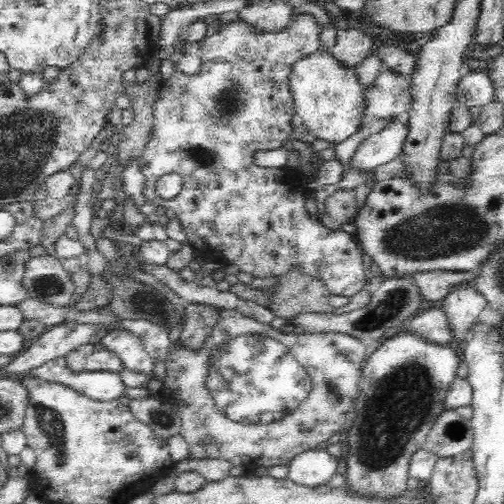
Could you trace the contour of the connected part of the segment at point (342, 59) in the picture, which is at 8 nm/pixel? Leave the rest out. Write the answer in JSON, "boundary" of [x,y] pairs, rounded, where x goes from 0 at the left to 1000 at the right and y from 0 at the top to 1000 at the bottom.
{"boundary":[[[675,58],[669,62],[665,89],[655,105],[683,135],[702,139],[740,97],[738,77],[722,63]]]}

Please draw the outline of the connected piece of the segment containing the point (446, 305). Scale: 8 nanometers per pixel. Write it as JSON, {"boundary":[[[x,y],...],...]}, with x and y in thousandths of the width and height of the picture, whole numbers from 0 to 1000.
{"boundary":[[[913,558],[893,565],[877,595],[877,615],[889,625],[901,675],[917,679],[931,671],[940,639],[962,611],[966,595],[944,575],[938,562]]]}

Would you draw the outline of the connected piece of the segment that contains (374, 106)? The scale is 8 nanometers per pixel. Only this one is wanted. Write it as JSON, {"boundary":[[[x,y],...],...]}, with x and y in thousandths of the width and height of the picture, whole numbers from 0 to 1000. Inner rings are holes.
{"boundary":[[[762,133],[742,163],[722,179],[722,230],[762,238],[804,230],[817,206],[813,175],[812,155]]]}

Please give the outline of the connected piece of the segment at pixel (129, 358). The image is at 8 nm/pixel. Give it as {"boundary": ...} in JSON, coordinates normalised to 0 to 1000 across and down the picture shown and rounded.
{"boundary":[[[220,651],[202,661],[200,683],[234,706],[248,732],[284,742],[304,740],[304,712],[290,700],[280,671],[250,653]]]}

